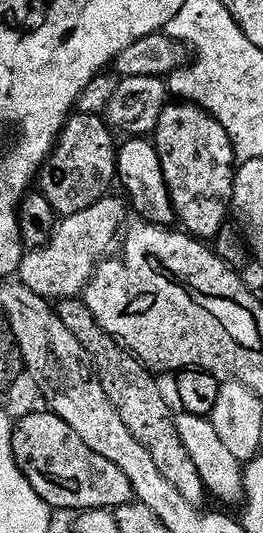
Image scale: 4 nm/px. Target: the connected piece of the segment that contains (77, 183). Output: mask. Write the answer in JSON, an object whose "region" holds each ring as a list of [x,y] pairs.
{"region":[[[76,112],[67,118],[65,127],[61,131],[58,141],[55,142],[55,150],[47,156],[42,171],[37,178],[38,192],[42,193],[45,199],[53,207],[53,211],[60,218],[69,215],[77,215],[77,211],[85,211],[93,207],[101,198],[112,192],[111,184],[114,186],[117,181],[115,171],[115,154],[117,152],[116,134],[110,125],[98,113]]]}

